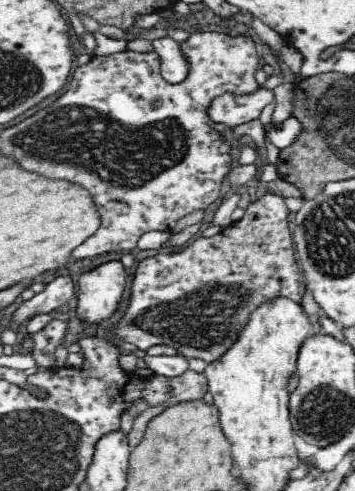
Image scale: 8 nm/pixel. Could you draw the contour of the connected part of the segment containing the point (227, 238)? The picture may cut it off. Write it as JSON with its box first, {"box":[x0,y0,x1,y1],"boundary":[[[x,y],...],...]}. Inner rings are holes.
{"box":[114,193,307,363],"boundary":[[[267,193],[260,199],[249,198],[244,203],[244,212],[241,219],[233,222],[229,227],[225,227],[221,234],[215,236],[205,237],[201,236],[194,242],[187,246],[181,252],[167,252],[163,250],[153,257],[143,259],[136,270],[136,275],[132,281],[131,299],[128,311],[126,312],[122,321],[117,325],[114,333],[122,340],[131,342],[138,346],[138,351],[144,352],[149,348],[157,345],[170,346],[175,348],[185,358],[199,358],[204,362],[213,363],[219,362],[229,350],[233,350],[233,345],[240,341],[240,336],[244,333],[245,329],[249,328],[249,324],[253,320],[253,316],[259,312],[259,309],[265,306],[272,305],[273,302],[280,301],[285,298],[286,301],[293,302],[295,306],[302,306],[303,298],[307,292],[304,274],[299,270],[299,263],[296,259],[295,246],[293,246],[294,237],[291,237],[291,230],[289,223],[291,222],[292,211],[287,207],[288,200],[283,196],[275,195],[275,193]]]}

